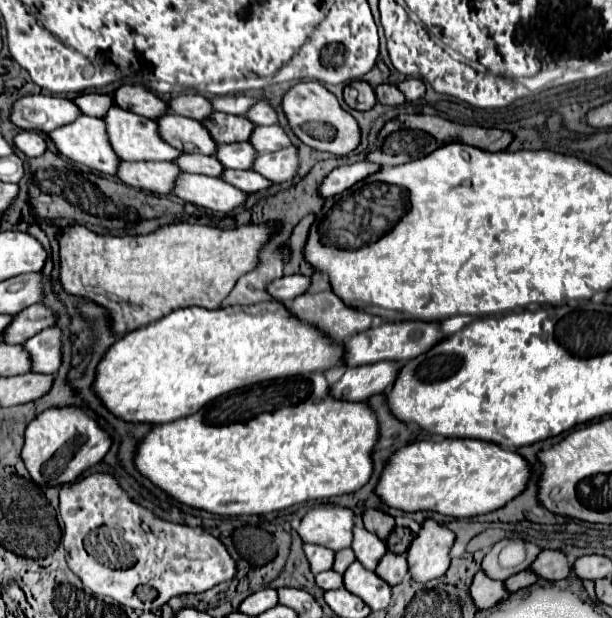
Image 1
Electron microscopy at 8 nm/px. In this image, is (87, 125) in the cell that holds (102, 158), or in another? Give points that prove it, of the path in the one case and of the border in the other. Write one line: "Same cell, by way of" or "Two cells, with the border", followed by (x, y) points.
Same cell, by way of (104, 156)

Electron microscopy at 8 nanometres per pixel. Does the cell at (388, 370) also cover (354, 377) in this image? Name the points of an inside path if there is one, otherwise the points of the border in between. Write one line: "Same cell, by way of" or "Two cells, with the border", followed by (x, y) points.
Same cell, by way of (368, 375)

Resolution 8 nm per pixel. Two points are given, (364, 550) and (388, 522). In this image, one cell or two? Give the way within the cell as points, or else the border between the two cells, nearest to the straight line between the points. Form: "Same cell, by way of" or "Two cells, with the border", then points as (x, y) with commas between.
Two cells, with the border (360, 519), (364, 524), (364, 527), (369, 532), (372, 532), (375, 536), (377, 536), (377, 538), (386, 541)

